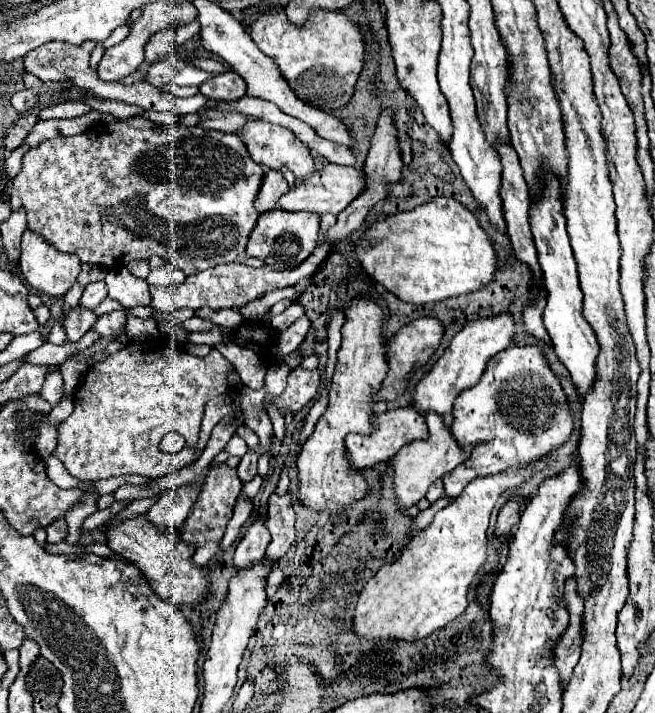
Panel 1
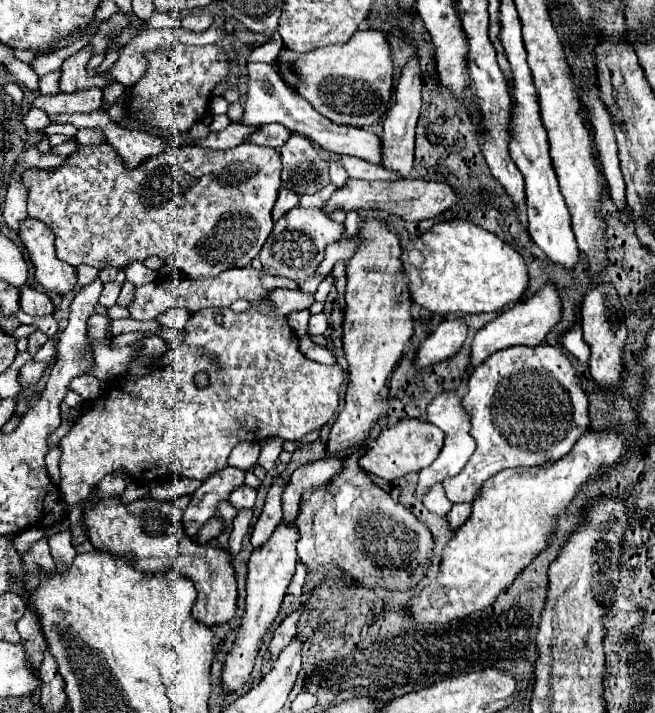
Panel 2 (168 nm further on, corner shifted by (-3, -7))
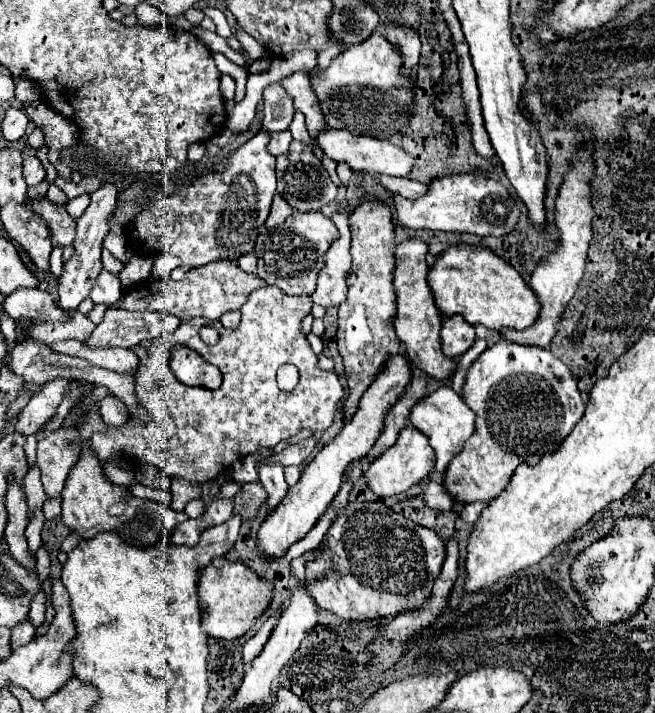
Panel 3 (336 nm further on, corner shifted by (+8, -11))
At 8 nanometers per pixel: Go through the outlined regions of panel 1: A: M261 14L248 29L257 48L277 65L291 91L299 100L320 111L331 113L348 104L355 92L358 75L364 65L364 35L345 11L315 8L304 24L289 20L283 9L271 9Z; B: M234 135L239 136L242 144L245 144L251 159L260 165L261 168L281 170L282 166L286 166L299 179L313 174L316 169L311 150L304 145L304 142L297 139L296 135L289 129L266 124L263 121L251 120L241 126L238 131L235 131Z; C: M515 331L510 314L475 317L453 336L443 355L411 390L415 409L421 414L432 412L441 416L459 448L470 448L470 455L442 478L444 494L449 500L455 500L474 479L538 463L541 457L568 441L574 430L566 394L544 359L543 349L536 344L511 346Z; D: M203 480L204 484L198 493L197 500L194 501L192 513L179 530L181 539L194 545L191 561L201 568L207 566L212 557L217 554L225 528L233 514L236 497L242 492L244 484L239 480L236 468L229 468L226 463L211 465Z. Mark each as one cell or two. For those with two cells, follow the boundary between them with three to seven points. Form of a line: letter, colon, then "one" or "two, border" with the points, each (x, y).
A: one
B: one
C: two, border (510, 346), (499, 351), (486, 364), (476, 383), (454, 399), (453, 420), (449, 427)
D: one

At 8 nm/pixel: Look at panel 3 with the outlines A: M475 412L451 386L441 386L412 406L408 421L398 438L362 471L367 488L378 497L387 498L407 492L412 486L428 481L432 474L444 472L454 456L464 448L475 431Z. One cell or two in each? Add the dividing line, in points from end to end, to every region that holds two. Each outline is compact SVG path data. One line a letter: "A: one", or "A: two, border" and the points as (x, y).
A: two, border (409, 424), (426, 435), (428, 443), (434, 452), (435, 460), (430, 469), (430, 474)

